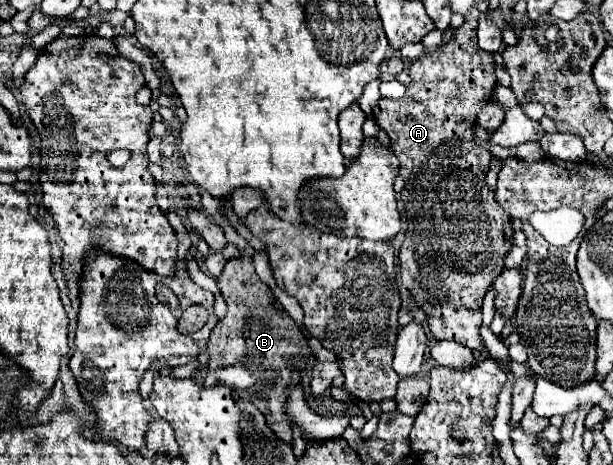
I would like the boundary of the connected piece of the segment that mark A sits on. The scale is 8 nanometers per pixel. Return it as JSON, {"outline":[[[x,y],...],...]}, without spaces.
{"outline":[[[477,18],[465,20],[447,44],[423,54],[407,70],[411,76],[409,94],[399,100],[381,98],[373,108],[375,122],[391,138],[391,150],[401,162],[399,176],[405,180],[399,200],[407,216],[405,242],[399,250],[401,280],[415,302],[427,312],[431,334],[437,340],[461,342],[487,358],[489,352],[485,352],[479,334],[481,304],[489,284],[501,274],[505,254],[513,246],[513,228],[509,216],[505,218],[495,194],[485,184],[491,152],[477,146],[473,136],[477,114],[489,102],[497,84],[493,56],[477,44]]]}

